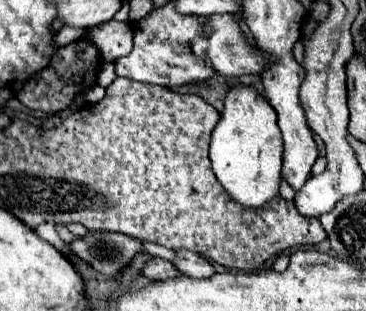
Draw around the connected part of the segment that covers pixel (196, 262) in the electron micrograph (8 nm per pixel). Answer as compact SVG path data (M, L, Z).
M188 250L178 252L178 258L176 258L174 266L184 276L190 276L190 278L210 278L214 274L214 266L206 258L202 258L196 252L188 252Z

